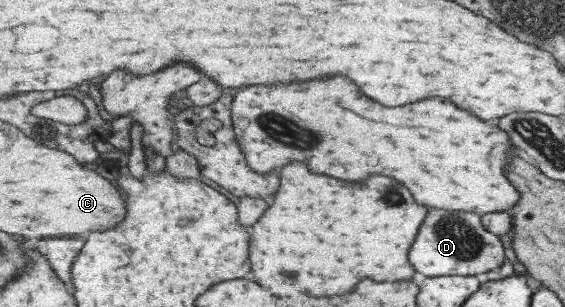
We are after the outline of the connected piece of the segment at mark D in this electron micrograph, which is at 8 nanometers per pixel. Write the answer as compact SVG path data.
M431 209L411 249L411 261L427 277L476 276L499 269L506 258L499 235L485 229L482 214Z

